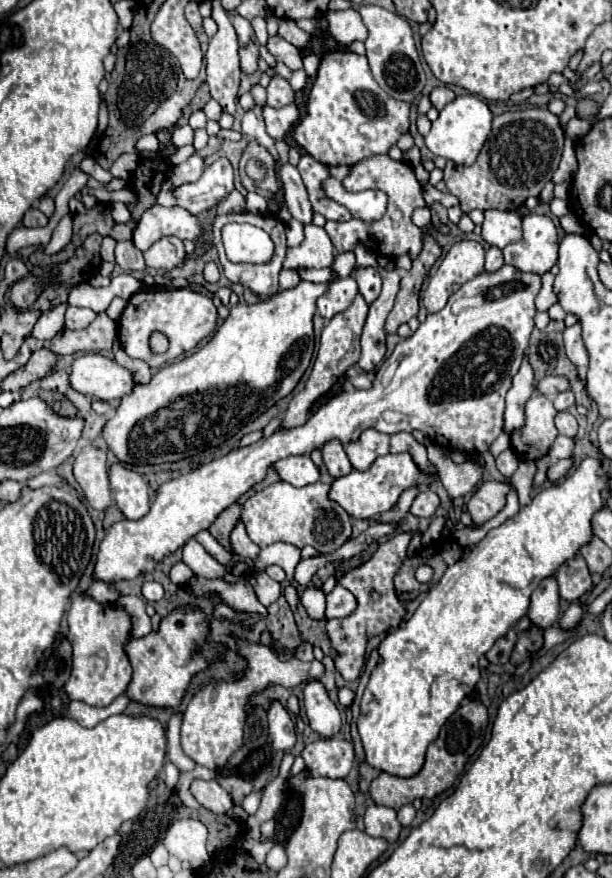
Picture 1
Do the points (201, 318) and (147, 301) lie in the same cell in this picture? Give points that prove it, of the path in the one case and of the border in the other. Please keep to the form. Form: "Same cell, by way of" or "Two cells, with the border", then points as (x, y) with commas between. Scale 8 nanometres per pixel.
Same cell, by way of (173, 317)

